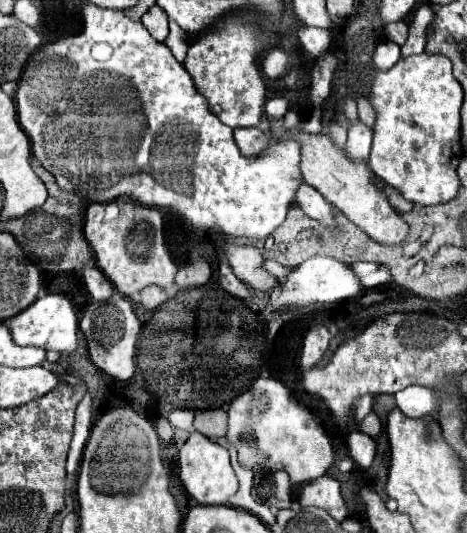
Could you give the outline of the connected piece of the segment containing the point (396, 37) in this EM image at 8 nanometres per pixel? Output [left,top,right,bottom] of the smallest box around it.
[386,22,408,46]

